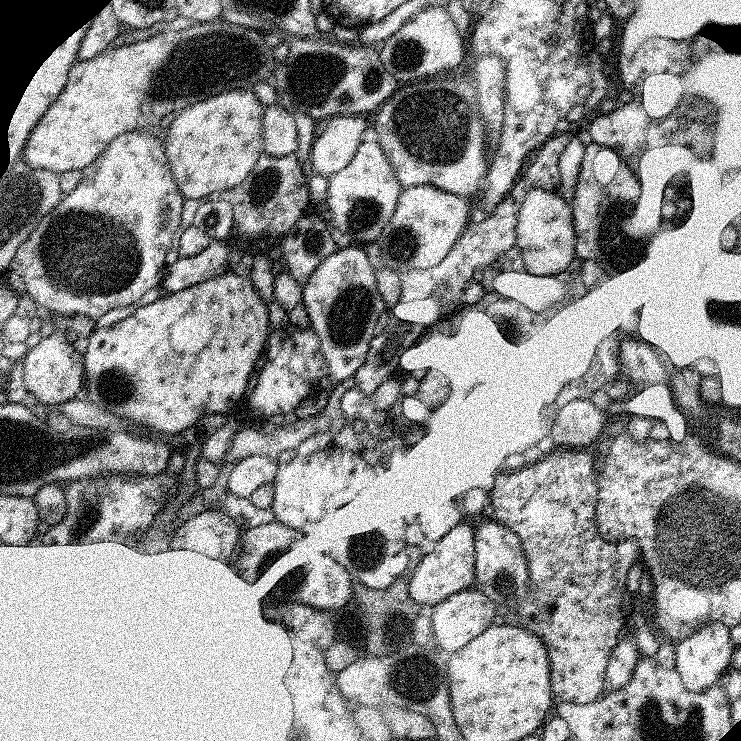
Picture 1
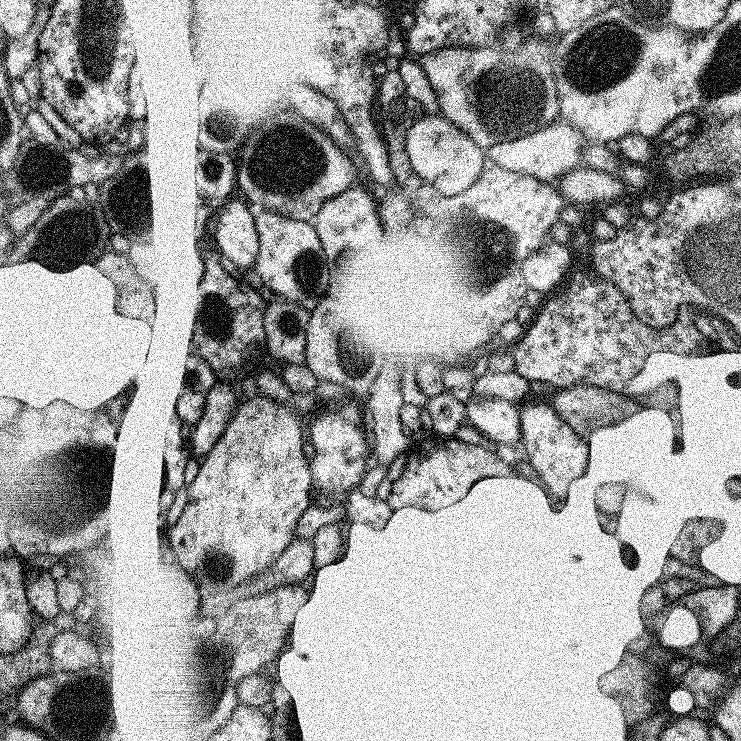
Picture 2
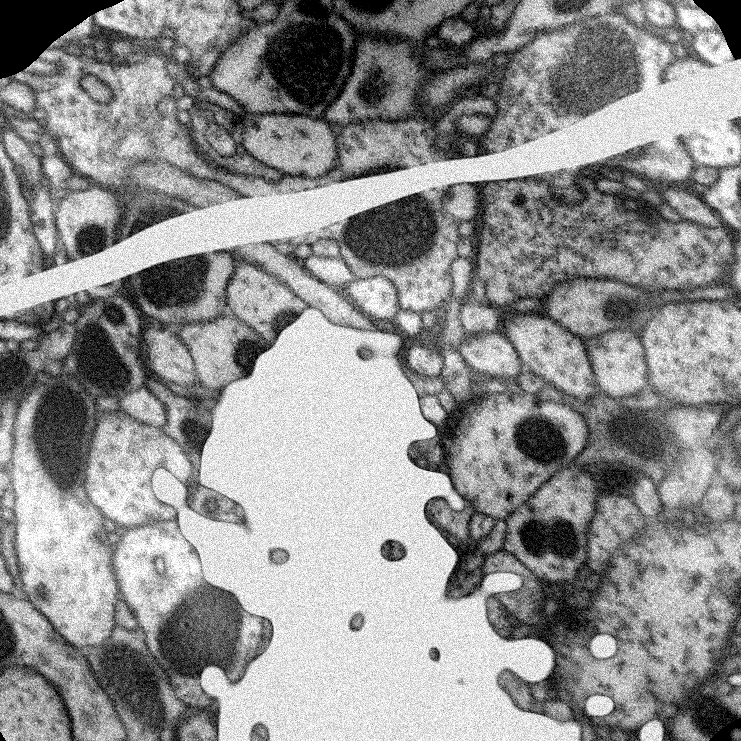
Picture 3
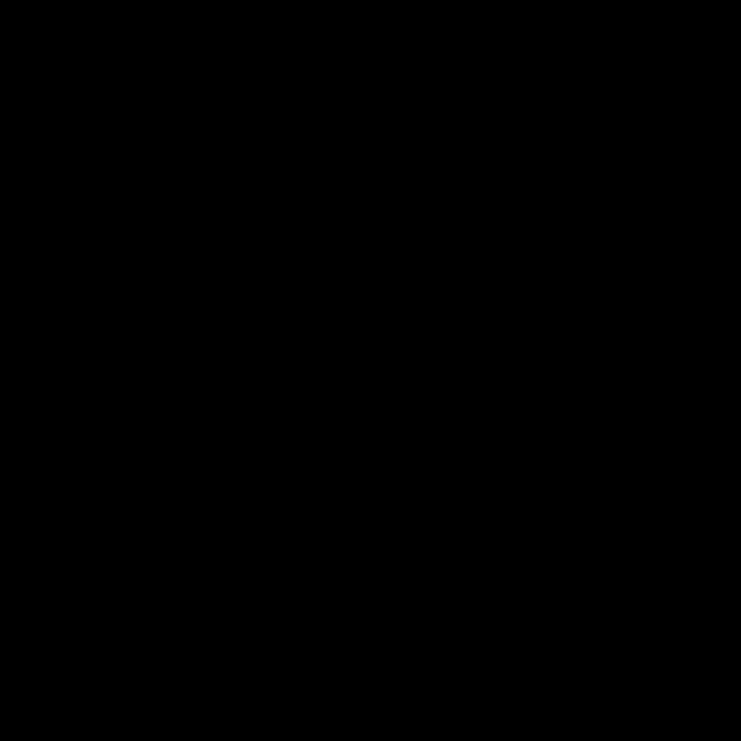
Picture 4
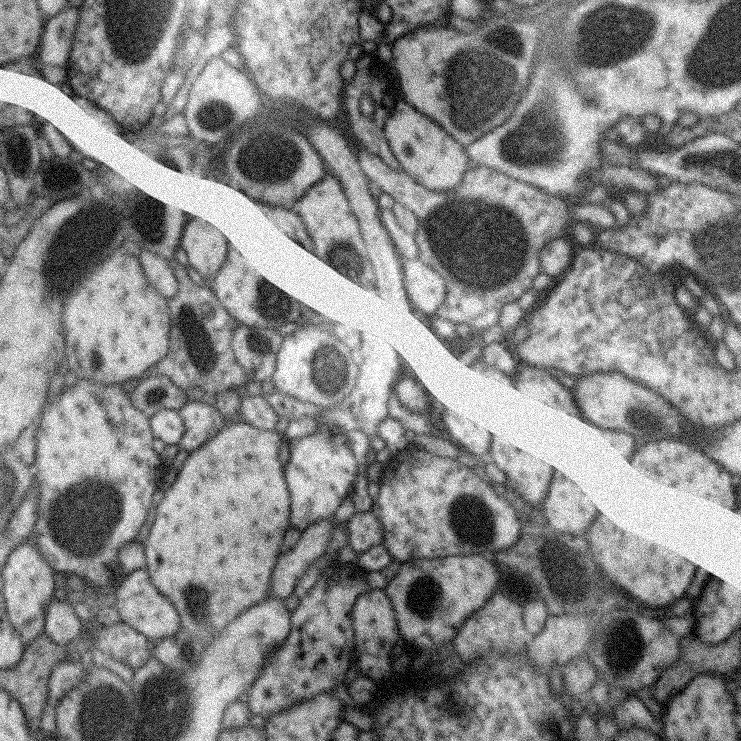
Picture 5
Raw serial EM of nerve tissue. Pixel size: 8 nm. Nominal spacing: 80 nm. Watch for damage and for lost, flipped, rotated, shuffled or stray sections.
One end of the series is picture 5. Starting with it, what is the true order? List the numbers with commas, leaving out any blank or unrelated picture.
5, 3, 2, 1

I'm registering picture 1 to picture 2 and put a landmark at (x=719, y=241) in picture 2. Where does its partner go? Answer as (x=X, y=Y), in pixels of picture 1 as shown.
(x=706, y=518)

